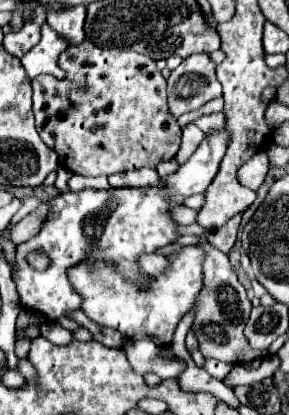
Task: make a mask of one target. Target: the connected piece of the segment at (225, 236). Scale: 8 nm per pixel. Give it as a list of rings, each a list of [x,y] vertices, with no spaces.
[[[242,213],[234,215],[230,221],[226,221],[226,225],[222,225],[220,229],[214,229],[208,233],[208,241],[214,243],[222,253],[230,253],[232,245],[236,243],[236,231],[240,227],[242,221]]]

